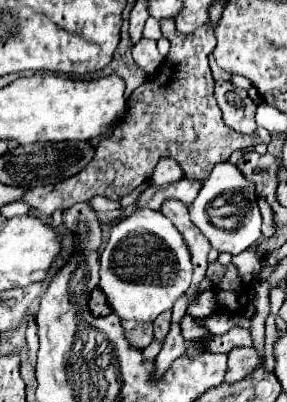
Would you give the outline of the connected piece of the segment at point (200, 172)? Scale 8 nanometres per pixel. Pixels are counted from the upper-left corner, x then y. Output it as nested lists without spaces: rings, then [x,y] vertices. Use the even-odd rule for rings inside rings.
[[[163,19],[161,29],[171,41],[171,51],[157,73],[131,93],[131,111],[125,115],[125,121],[115,127],[111,137],[99,141],[93,161],[79,171],[79,175],[55,185],[28,188],[23,195],[25,203],[45,215],[51,215],[57,209],[69,209],[75,203],[89,201],[95,195],[117,201],[131,195],[143,181],[149,179],[161,155],[175,157],[189,179],[203,181],[211,173],[211,167],[219,161],[229,161],[233,151],[269,143],[271,137],[267,129],[257,127],[253,135],[239,135],[221,119],[221,111],[213,97],[213,77],[207,61],[209,53],[215,49],[213,29],[201,27],[191,35],[183,35],[175,31],[175,23],[171,19]]]

